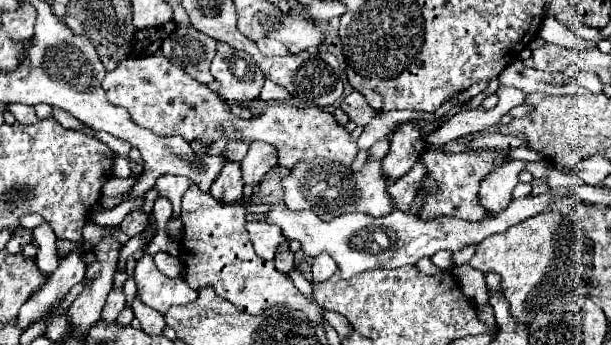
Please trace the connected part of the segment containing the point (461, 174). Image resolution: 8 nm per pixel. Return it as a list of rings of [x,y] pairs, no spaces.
[[[425,148],[421,154],[421,164],[425,166],[425,174],[429,174],[429,178],[437,182],[437,190],[425,190],[425,206],[421,206],[419,218],[433,220],[439,216],[451,216],[467,222],[479,222],[481,218],[491,218],[493,214],[489,214],[489,210],[485,210],[477,202],[479,182],[503,160],[507,160],[505,150],[481,150],[475,156],[467,156],[467,154],[445,154],[441,150]]]

